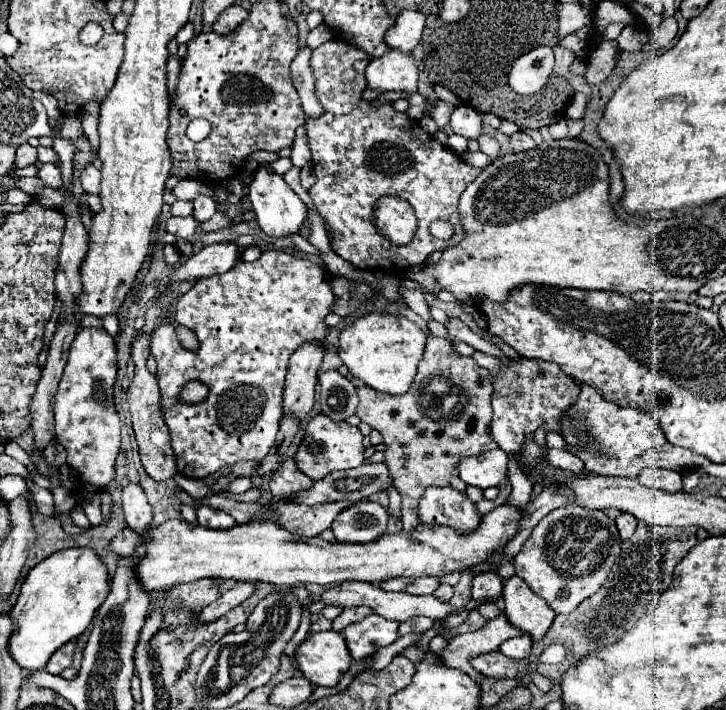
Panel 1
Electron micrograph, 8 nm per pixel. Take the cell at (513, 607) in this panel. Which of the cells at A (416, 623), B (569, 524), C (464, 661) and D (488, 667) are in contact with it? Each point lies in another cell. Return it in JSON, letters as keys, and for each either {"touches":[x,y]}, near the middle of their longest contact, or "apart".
{"A":"apart","B":{"touches":[536,593]},"C":{"touches":[512,623]},"D":"apart"}

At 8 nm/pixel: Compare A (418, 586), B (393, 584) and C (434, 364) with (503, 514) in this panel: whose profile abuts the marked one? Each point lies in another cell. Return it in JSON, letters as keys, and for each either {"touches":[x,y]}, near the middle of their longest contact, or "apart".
{"A":{"touches":[429,575]},"B":{"touches":[396,576]},"C":{"touches":[413,529]}}

